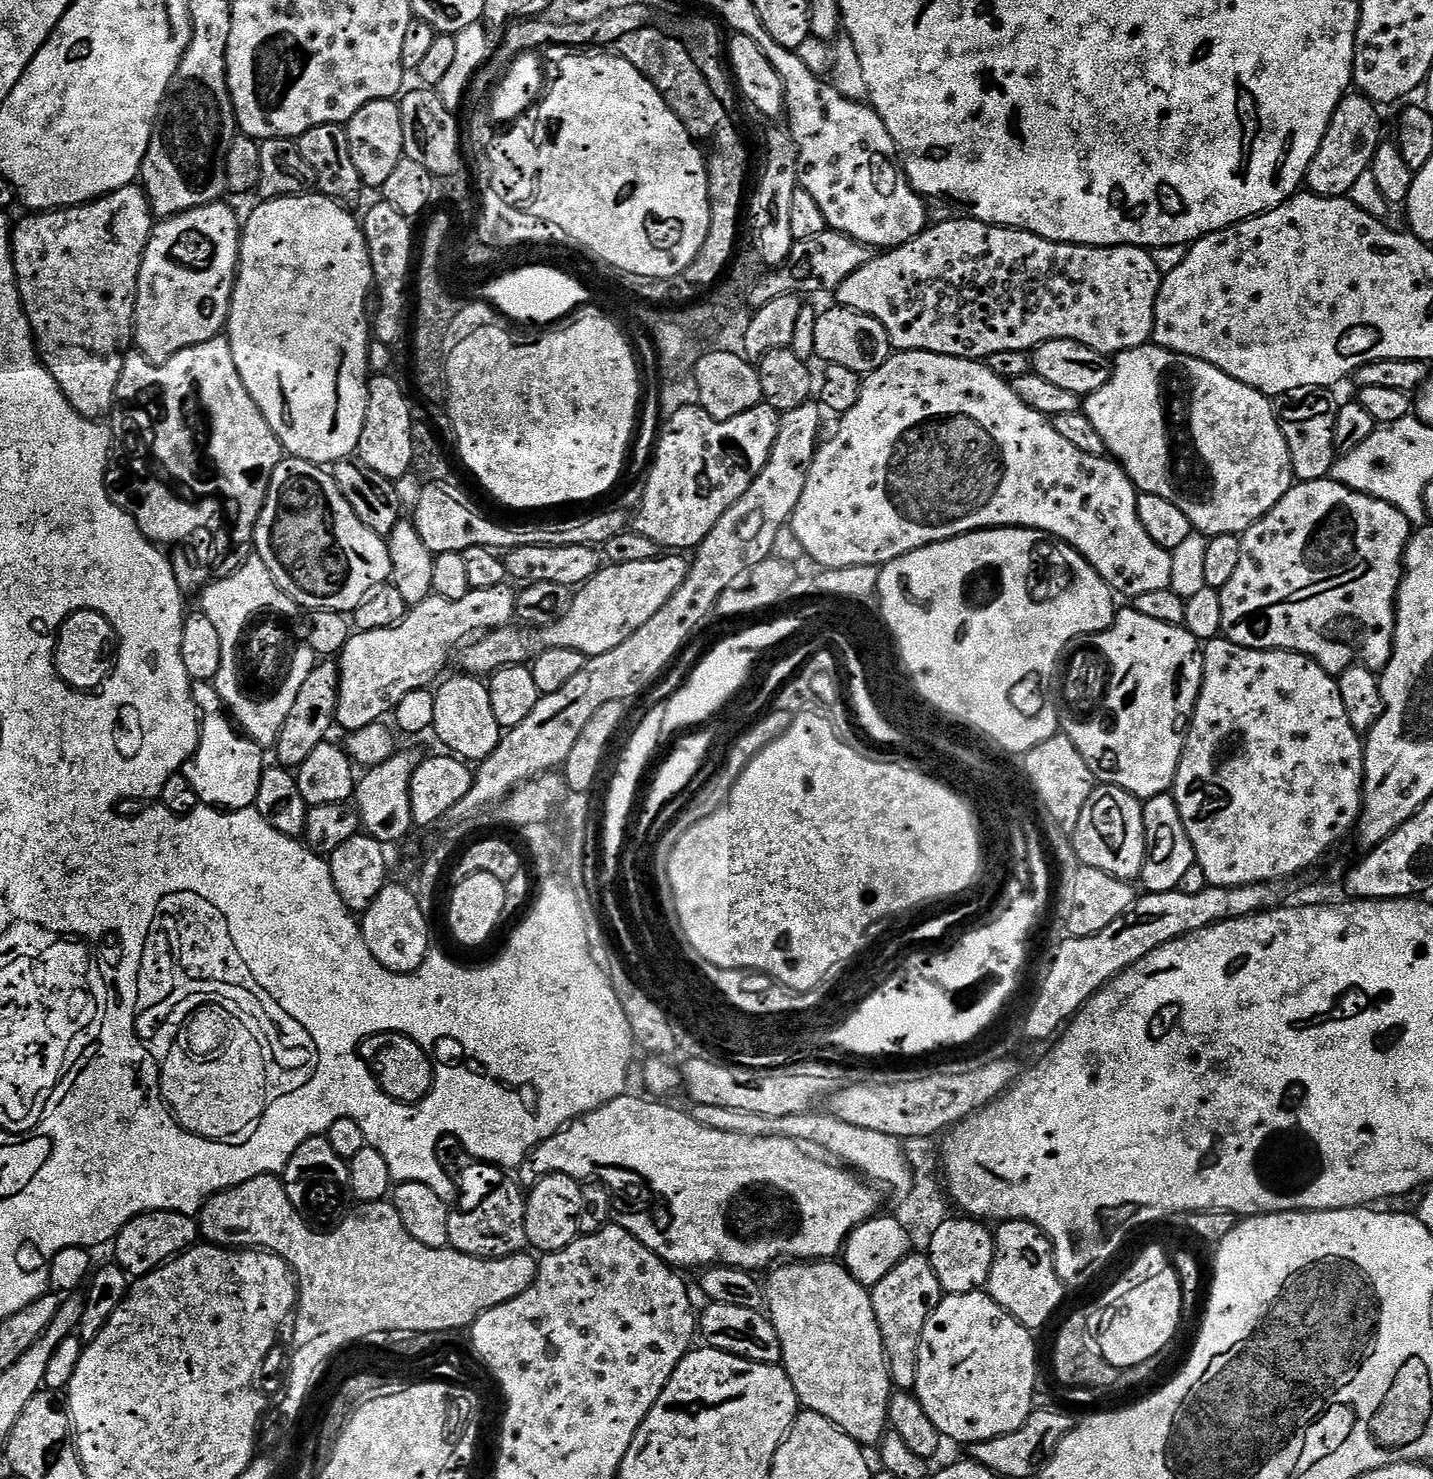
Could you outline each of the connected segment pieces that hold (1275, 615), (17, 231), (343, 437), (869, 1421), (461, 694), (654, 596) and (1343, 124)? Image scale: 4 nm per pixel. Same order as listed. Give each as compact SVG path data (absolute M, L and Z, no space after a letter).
M1331 478L1322 480L1305 480L1293 483L1292 489L1254 526L1250 526L1240 536L1242 542L1242 559L1238 562L1230 582L1219 589L1222 598L1222 633L1230 642L1243 648L1253 648L1263 652L1298 652L1309 656L1322 670L1339 677L1341 672L1359 662L1363 667L1383 670L1392 657L1392 639L1396 633L1396 596L1400 593L1400 580L1404 576L1404 551L1408 549L1414 525L1402 515L1390 502L1382 502L1373 496L1350 490Z
M129 186L114 190L105 196L99 196L89 204L79 204L73 208L57 208L51 212L41 212L39 214L28 214L28 217L20 225L17 223L12 229L12 261L16 271L16 285L20 291L20 301L24 307L24 313L28 316L28 321L32 327L32 338L36 341L36 351L39 352L40 360L54 378L54 382L58 382L58 386L70 402L70 406L74 406L74 410L86 417L87 420L99 421L101 418L107 417L116 404L118 378L122 374L124 357L134 340L138 274L140 273L148 239L152 237L153 227L154 213L143 187Z
M309 194L291 196L290 198L274 198L257 203L257 208L243 221L240 234L240 270L236 274L236 285L232 291L232 305L228 311L226 335L230 342L230 350L234 350L234 366L238 366L238 374L242 374L242 382L254 398L260 413L266 418L270 430L280 439L285 453L289 457L305 460L311 464L331 466L338 460L349 459L359 449L362 438L362 426L366 422L366 406L368 405L368 346L370 343L370 308L368 312L368 296L373 295L374 281L372 263L366 246L364 229L361 221L347 212L341 201L332 200L328 196Z
M817 1260L815 1262L784 1262L773 1267L767 1273L766 1279L766 1315L772 1321L774 1330L778 1330L778 1342L782 1342L782 1367L784 1373L790 1378L794 1386L796 1396L800 1399L801 1405L807 1411L822 1414L830 1422L834 1422L840 1427L849 1438L856 1441L861 1446L879 1445L884 1439L884 1433L889 1431L888 1407L892 1401L894 1385L892 1375L888 1369L888 1359L884 1353L884 1343L882 1342L882 1330L878 1330L878 1322L874 1318L874 1306L872 1305L872 1294L869 1289L862 1287L844 1267L843 1263L832 1260Z
M449 675L435 689L432 732L448 747L445 749L451 755L458 756L465 762L479 762L494 754L502 729L498 718L494 718L494 705L490 703L490 690L487 683L475 676L459 675L452 677Z
M661 554L646 562L622 562L601 567L595 576L579 585L573 605L558 623L545 627L539 634L544 648L578 650L583 656L593 657L622 646L626 638L640 626L646 626L666 602L682 586L690 567L680 554Z
M1345 95L1330 118L1330 126L1322 138L1322 146L1318 146L1318 154L1314 154L1314 162L1308 167L1307 191L1315 196L1347 197L1351 193L1354 182L1371 169L1374 154L1382 143L1380 112L1368 96Z

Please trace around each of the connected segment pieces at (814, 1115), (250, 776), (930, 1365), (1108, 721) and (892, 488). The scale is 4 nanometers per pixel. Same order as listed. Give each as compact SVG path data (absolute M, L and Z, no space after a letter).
M698 1104L691 1109L690 1114L694 1118L694 1122L698 1122L710 1130L722 1130L747 1136L784 1136L787 1140L803 1142L805 1145L817 1144L821 1148L821 1150L819 1149L821 1153L829 1152L829 1154L824 1154L831 1157L833 1161L855 1170L861 1177L867 1178L877 1185L885 1184L886 1187L893 1188L898 1192L897 1194L905 1194L912 1188L913 1173L904 1157L901 1140L890 1134L862 1130L862 1126L850 1126L850 1122L842 1122L830 1114L821 1112L813 1110L802 1114L790 1114L784 1118L766 1118L758 1114L746 1114L746 1110L730 1110L726 1106Z
M195 681L192 701L202 717L200 741L190 760L184 764L182 775L190 782L203 805L225 811L240 811L255 805L261 785L263 747L251 737L241 734L233 721L224 715L225 707L215 685L209 681Z
M987 1291L945 1295L934 1310L934 1314L926 1318L926 1330L922 1330L922 1342L918 1346L918 1378L914 1389L914 1394L922 1402L922 1407L926 1409L930 1422L938 1426L941 1437L948 1439L949 1436L960 1444L971 1446L978 1442L986 1442L990 1438L998 1438L1002 1434L1010 1434L1028 1421L1028 1415L1034 1410L1032 1395L1036 1392L1036 1344L1032 1341L1032 1336L1033 1333L1020 1325L1009 1312L1002 1310L1002 1306L998 1306L998 1302L994 1302L994 1298L989 1296Z
M1135 606L1121 607L1116 620L1105 632L1096 633L1098 643L1112 656L1116 664L1116 688L1112 688L1112 700L1100 720L1092 724L1076 724L1068 737L1086 758L1093 777L1100 784L1113 784L1126 790L1143 802L1155 796L1165 795L1176 783L1176 771L1184 753L1184 742L1196 699L1204 681L1204 654L1201 641L1195 640L1188 629L1178 624L1158 622L1138 614Z
M897 351L881 368L867 373L863 377L863 382L862 390L858 394L858 402L854 402L854 406L850 406L850 410L839 417L840 425L837 426L832 440L825 439L817 447L812 459L812 465L810 466L810 474L806 474L806 490L802 490L802 498L798 498L798 506L794 510L790 521L790 527L797 536L798 542L802 544L805 557L808 560L812 559L816 564L820 564L816 566L824 570L845 568L846 566L870 566L871 564L883 566L891 562L891 560L902 558L902 554L910 554L914 550L924 548L927 544L937 544L955 536L965 536L967 532L979 532L986 528L1035 528L1037 532L1045 533L1048 536L1057 536L1059 540L1066 542L1069 548L1078 550L1078 554L1082 554L1086 558L1086 562L1090 562L1090 566L1108 583L1109 588L1112 589L1117 597L1123 598L1123 596L1128 596L1128 598L1135 598L1138 594L1150 594L1154 590L1166 590L1172 587L1172 554L1162 546L1158 546L1158 542L1154 542L1154 538L1150 538L1150 534L1146 534L1146 529L1138 518L1138 506L1136 505L1138 489L1132 483L1132 479L1124 473L1123 468L1111 458L1082 454L1082 450L1077 450L1071 442L1066 442L1066 438L1062 438L1062 434L1058 434L1058 430L1054 430L1051 419L1038 414L1038 410L1030 410L1030 406L1026 406L1026 402L1022 402L1018 398L1018 394L1012 389L1011 383L990 371L987 363L978 360L960 360L957 356L939 356L933 352Z

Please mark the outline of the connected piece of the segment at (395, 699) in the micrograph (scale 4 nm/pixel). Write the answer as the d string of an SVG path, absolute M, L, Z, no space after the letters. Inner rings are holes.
M505 582L502 586L490 586L490 590L473 588L466 598L457 600L433 594L421 604L411 605L402 622L386 630L353 631L338 657L340 689L336 695L336 724L350 733L381 723L387 712L395 713L406 694L435 685L445 675L444 667L452 651L454 656L465 641L477 634L509 627L517 619L518 592L511 586Z

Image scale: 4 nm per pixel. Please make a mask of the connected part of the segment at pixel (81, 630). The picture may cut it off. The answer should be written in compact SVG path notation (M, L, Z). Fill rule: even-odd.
M89 604L61 616L50 638L50 654L56 662L56 668L51 673L67 692L80 696L104 695L114 668L122 660L114 656L114 628L114 623L106 618L101 609L93 610Z

